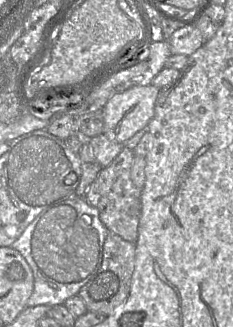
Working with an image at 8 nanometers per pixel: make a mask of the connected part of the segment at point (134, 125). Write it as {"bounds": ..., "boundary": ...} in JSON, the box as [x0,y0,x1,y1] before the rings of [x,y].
{"bounds":[103,84,159,144],"boundary":[[[149,84],[114,95],[103,109],[103,134],[113,142],[124,144],[138,131],[147,129],[154,116],[159,90]]]}

